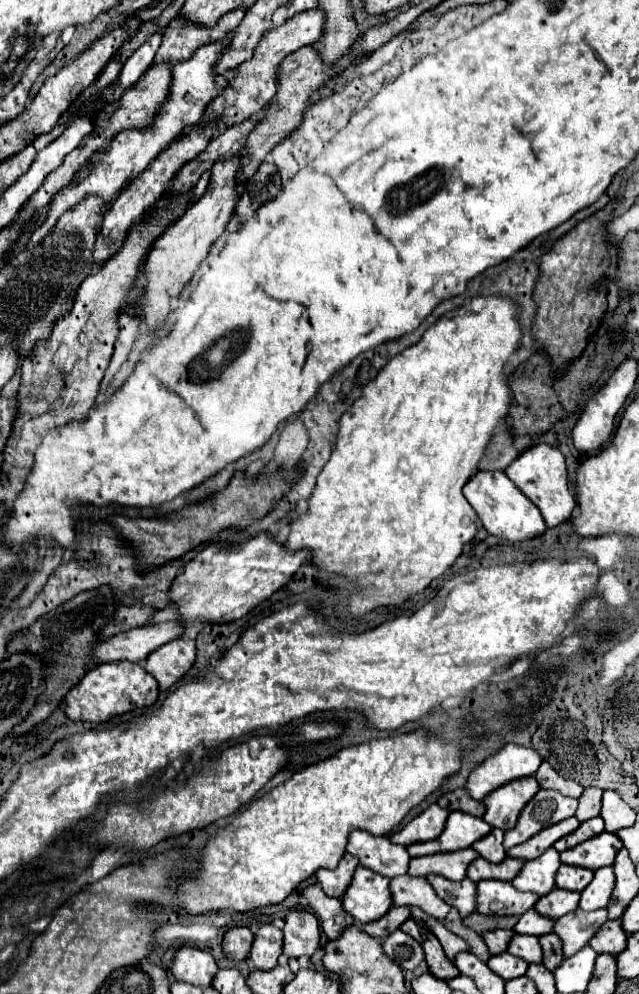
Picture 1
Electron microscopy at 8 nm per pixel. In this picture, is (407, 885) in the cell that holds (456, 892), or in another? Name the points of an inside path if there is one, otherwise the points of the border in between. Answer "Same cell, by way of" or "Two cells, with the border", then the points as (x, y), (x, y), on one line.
Two cells, with the border (427, 877), (438, 897), (451, 907)

